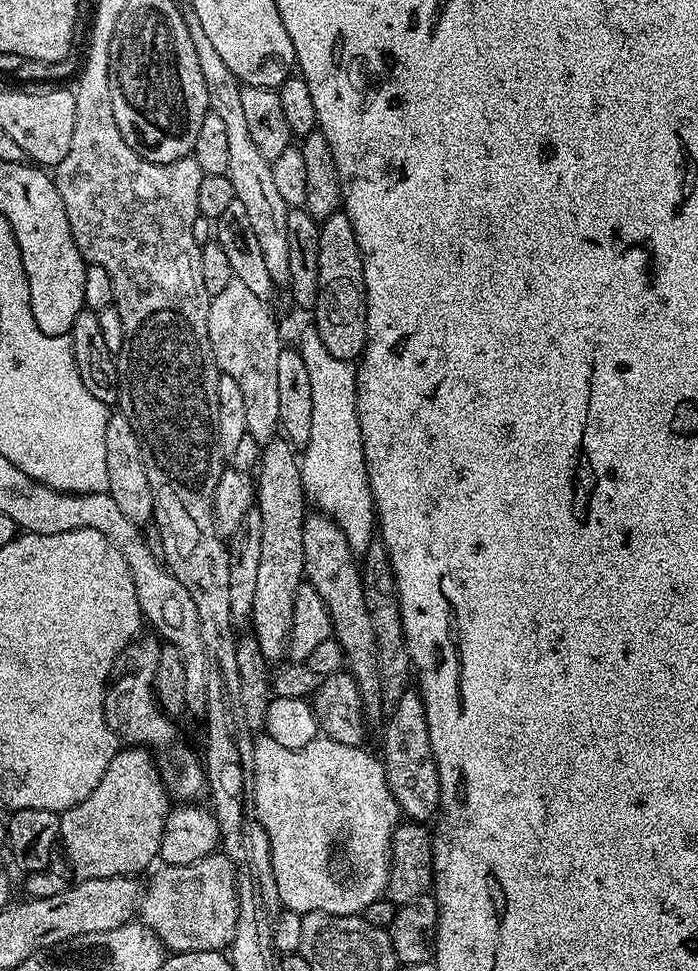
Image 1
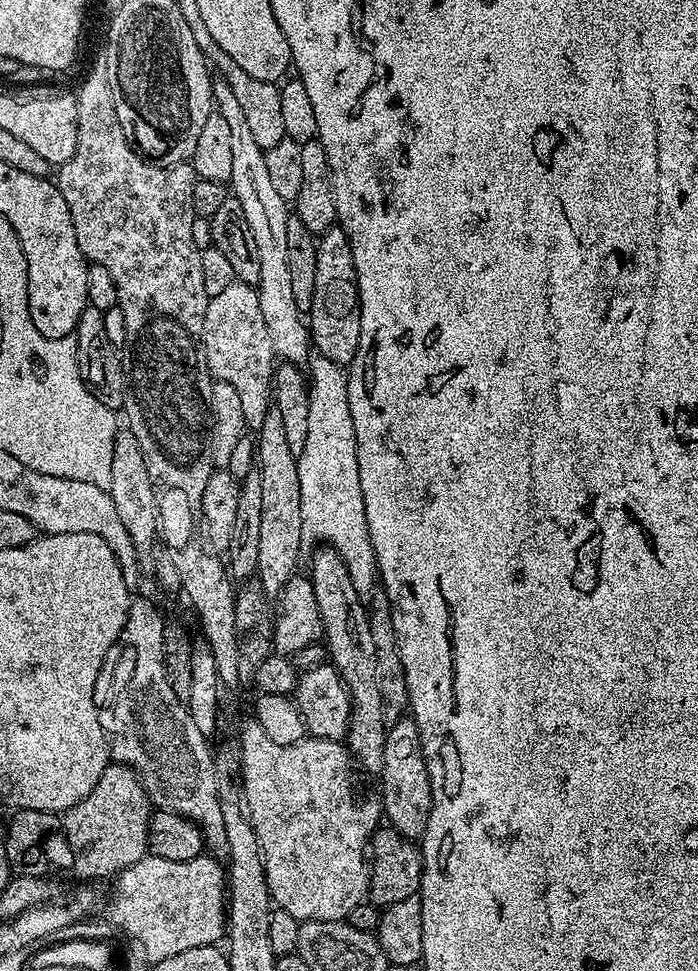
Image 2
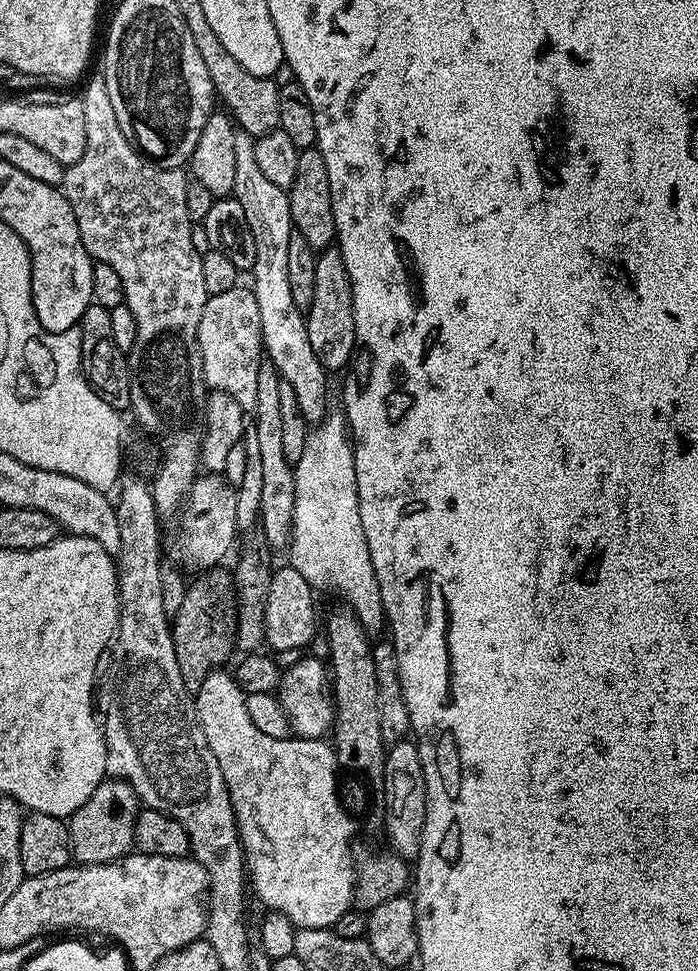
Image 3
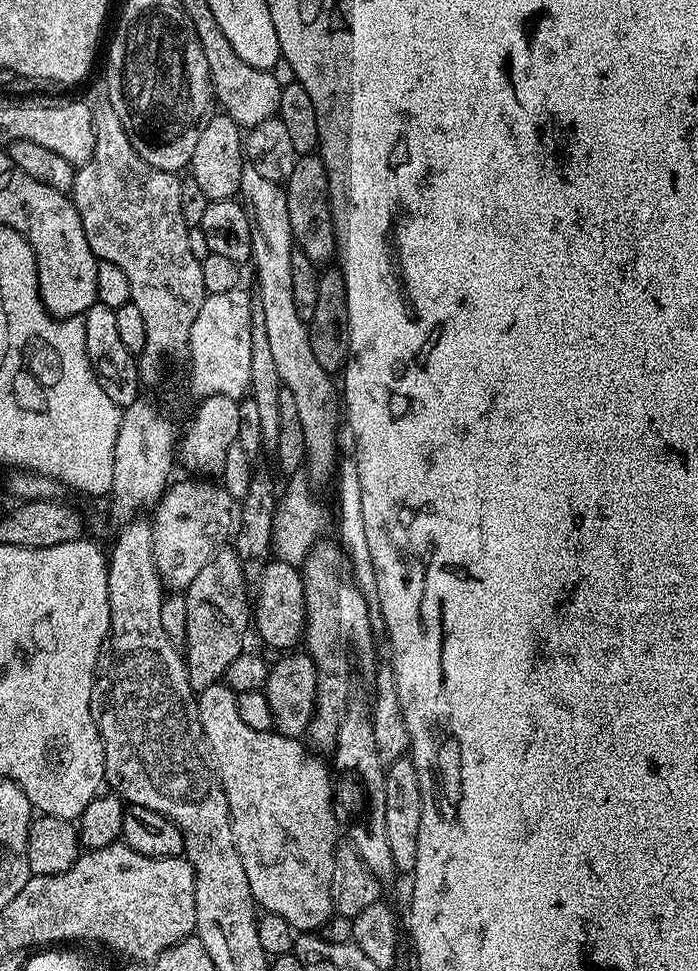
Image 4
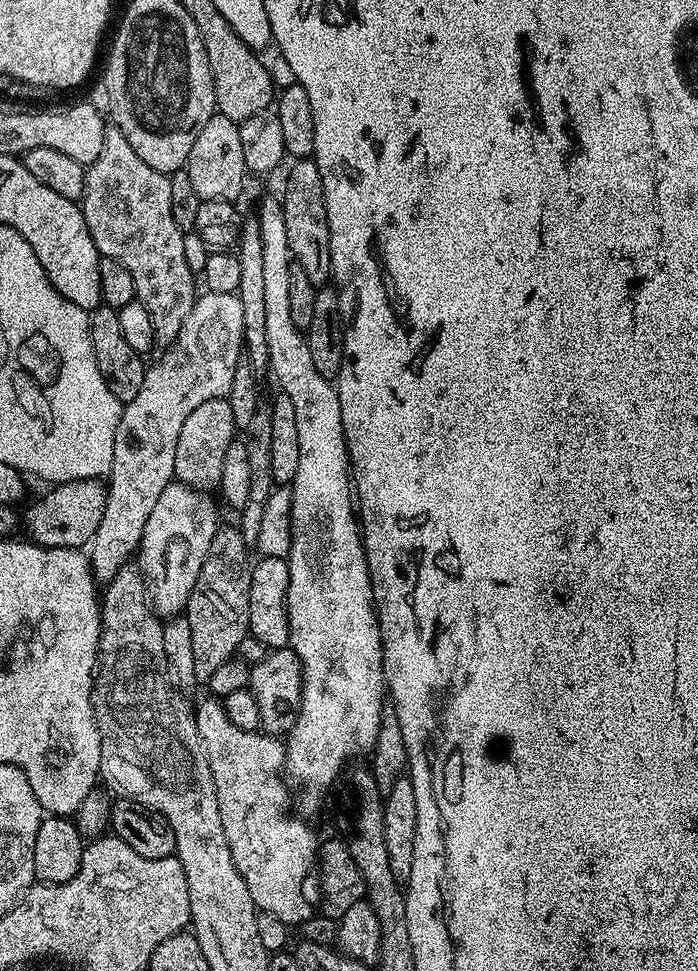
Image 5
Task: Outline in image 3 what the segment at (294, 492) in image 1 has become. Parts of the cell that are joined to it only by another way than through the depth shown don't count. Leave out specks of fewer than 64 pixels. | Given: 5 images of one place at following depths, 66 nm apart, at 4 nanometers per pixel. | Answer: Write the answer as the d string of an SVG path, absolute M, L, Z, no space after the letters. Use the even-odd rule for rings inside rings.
M271 362L260 365L258 370L258 402L254 413L254 423L258 430L258 447L262 461L262 506L259 525L262 538L269 549L287 549L292 542L292 523L294 522L294 474L293 464L286 458L282 439L282 417L280 416L279 391L280 376Z

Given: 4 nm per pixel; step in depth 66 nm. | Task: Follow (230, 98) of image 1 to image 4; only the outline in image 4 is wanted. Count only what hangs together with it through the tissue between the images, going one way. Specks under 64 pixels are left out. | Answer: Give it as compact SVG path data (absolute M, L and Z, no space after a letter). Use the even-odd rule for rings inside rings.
M246 166L242 170L239 195L248 209L248 220L252 223L251 263L256 264L256 282L260 286L258 302L266 318L270 354L274 354L278 378L282 378L285 388L294 394L298 419L302 422L302 434L306 437L306 472L313 481L331 481L338 468L336 431L342 428L342 400L337 385L336 388L332 385L333 377L322 370L318 358L314 358L314 350L310 350L308 325L302 318L298 318L298 309L294 307L294 285L290 279L294 241L286 194L277 181L262 178L258 170Z

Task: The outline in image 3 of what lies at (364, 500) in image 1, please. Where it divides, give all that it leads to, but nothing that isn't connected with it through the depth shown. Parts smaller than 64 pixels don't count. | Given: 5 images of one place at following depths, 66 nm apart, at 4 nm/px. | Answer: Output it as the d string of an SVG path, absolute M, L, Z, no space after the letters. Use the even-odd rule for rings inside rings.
M340 410L329 411L328 415L309 431L306 450L292 469L294 474L294 522L292 523L292 542L286 549L287 563L313 590L320 590L329 584L336 592L344 592L347 607L356 613L364 633L369 640L376 642L386 632L386 617L382 590L374 574L374 562L370 558L370 546L366 546L366 534L362 530L362 517L358 514L358 482L354 470L353 443L347 419Z

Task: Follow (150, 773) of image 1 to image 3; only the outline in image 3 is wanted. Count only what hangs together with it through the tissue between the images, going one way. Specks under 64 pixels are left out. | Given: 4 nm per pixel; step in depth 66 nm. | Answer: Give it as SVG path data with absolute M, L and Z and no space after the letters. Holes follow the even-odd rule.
M106 778L82 802L82 806L67 821L70 852L76 864L109 864L133 851L136 843L134 826L142 805L136 792L125 780Z

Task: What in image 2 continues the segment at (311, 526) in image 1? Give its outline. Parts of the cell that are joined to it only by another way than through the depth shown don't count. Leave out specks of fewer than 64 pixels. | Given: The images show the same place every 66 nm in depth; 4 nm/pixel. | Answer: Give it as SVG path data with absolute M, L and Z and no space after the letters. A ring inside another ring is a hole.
M320 546L317 549L312 556L310 579L314 586L314 598L318 598L318 614L322 618L324 627L322 636L327 645L327 659L338 670L338 674L350 694L350 706L352 707L346 747L357 765L365 764L366 767L372 768L373 773L379 774L382 770L382 754L386 746L388 728L384 722L384 699L377 681L378 654L374 650L374 634L370 634L369 609L366 607L365 601L361 600L358 590L354 590L354 582L350 582L350 572L342 557L333 548L327 546Z

